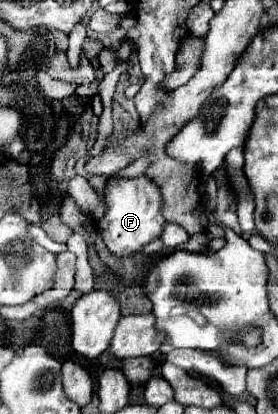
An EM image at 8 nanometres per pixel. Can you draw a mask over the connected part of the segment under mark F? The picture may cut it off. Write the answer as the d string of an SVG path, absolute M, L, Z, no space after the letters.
M145 177L117 179L117 181L109 179L105 195L107 195L107 213L99 221L99 231L111 253L115 253L117 257L133 255L143 245L151 243L161 235L165 219L161 215L161 193L157 191L155 183L151 183Z

